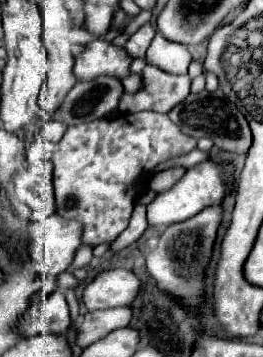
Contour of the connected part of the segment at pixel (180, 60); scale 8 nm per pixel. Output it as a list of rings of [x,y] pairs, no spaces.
[[[157,33],[147,49],[147,63],[161,67],[163,71],[183,75],[188,72],[191,55],[185,45],[173,43],[165,39],[161,33]]]

